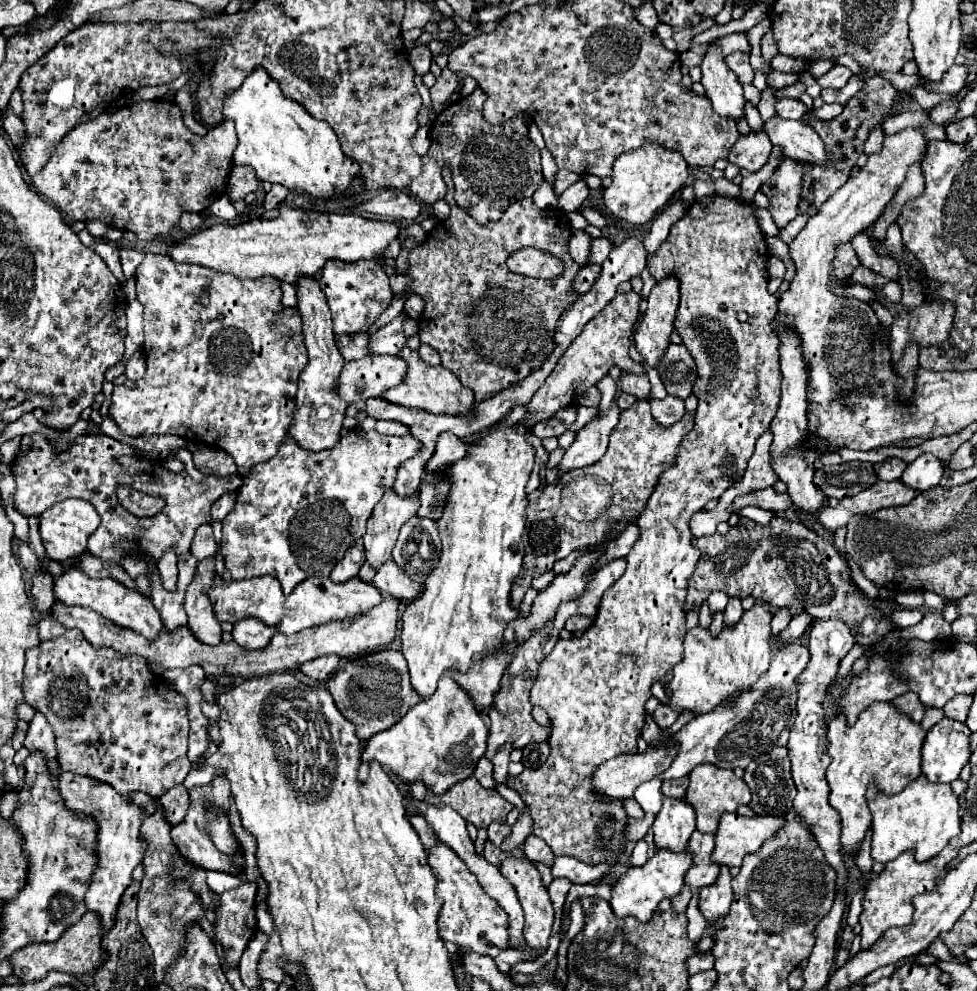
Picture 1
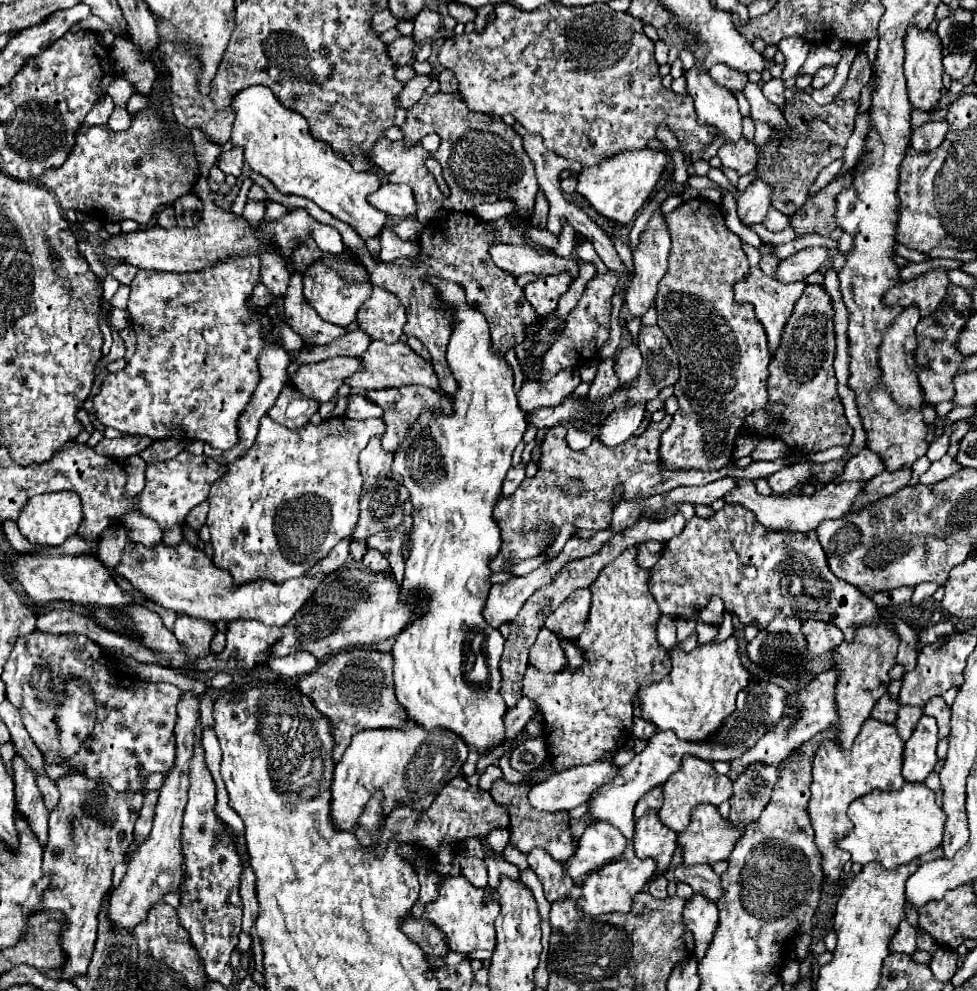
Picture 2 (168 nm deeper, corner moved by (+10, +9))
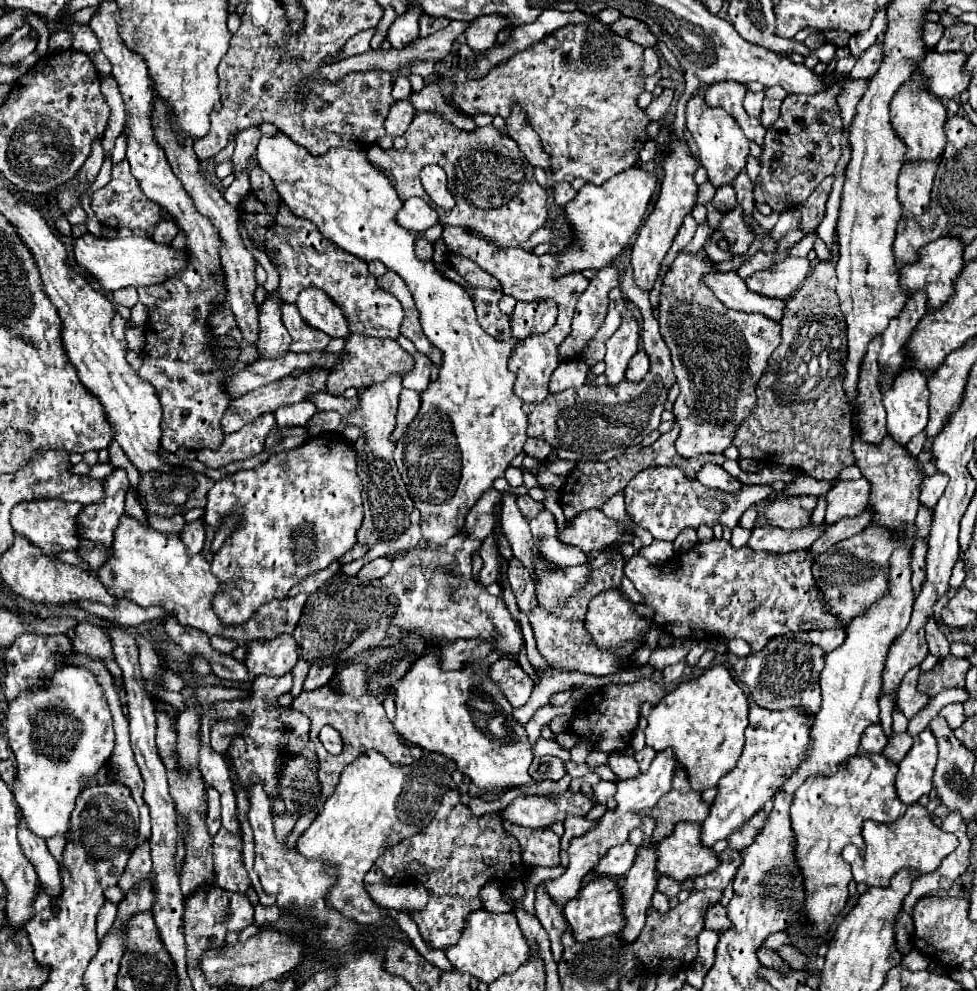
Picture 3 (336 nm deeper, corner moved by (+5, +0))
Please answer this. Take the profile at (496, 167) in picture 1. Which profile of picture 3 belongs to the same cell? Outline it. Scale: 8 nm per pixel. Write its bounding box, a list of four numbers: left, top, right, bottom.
[367,112,545,248]

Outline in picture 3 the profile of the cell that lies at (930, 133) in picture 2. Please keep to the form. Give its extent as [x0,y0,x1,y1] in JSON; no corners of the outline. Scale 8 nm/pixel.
[897,160,939,218]

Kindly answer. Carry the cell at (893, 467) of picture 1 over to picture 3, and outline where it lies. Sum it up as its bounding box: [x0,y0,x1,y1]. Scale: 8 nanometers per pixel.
[825,480,869,524]

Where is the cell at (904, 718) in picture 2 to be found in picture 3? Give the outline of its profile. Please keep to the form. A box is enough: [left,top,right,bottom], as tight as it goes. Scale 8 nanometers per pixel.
[881,732,913,764]

